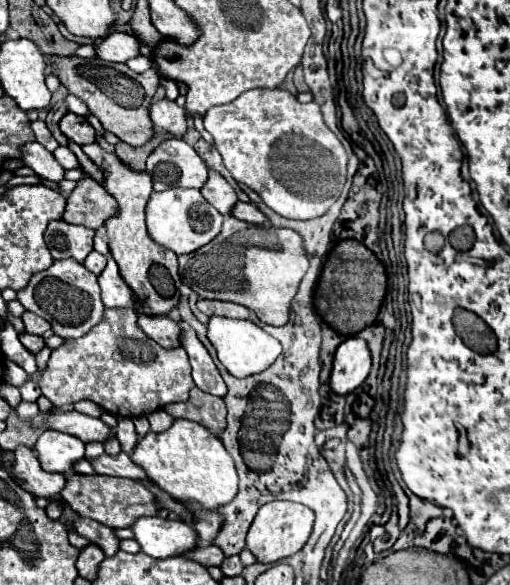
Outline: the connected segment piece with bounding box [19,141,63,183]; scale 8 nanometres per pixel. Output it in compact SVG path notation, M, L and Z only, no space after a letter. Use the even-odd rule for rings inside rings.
M29 141L19 151L21 151L21 161L27 167L31 167L39 177L45 177L55 183L63 179L63 167L55 161L53 153L43 149L43 145L39 145L37 141Z

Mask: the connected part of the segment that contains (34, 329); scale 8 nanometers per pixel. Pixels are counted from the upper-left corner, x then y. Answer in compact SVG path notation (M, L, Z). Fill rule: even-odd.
M25 311L25 313L21 315L21 319L23 319L23 323L25 323L25 331L31 333L31 335L43 335L45 331L51 329L51 323L45 321L45 319L41 319L41 317L35 315L35 313Z

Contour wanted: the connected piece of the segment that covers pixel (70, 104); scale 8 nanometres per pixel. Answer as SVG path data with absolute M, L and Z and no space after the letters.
M67 95L65 103L67 103L67 109L69 109L69 111L73 111L75 115L87 115L87 113L89 113L89 109L85 107L85 103L83 103L81 99L73 97L73 95Z

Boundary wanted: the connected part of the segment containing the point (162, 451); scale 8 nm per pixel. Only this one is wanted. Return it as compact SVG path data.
M175 419L171 429L163 433L149 431L137 441L131 459L153 483L181 503L195 501L203 509L217 509L237 495L237 473L231 455L223 449L223 443L199 423Z

